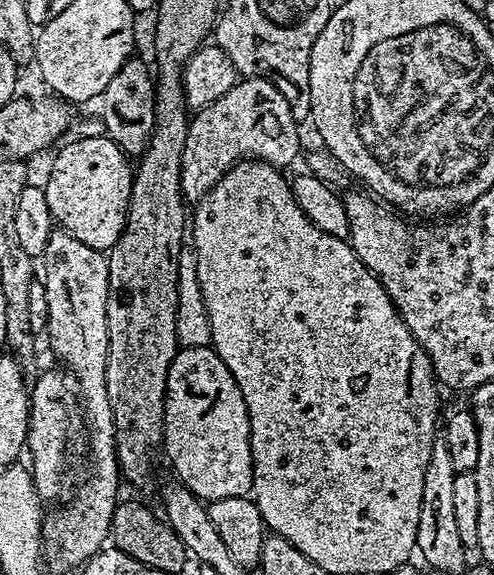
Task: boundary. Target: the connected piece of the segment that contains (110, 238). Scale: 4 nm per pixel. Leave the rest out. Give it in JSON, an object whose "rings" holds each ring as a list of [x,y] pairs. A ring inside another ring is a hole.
{"rings":[[[108,135],[71,143],[58,152],[48,172],[48,184],[43,185],[52,219],[63,231],[74,234],[78,242],[107,253],[126,226],[133,165]]]}

